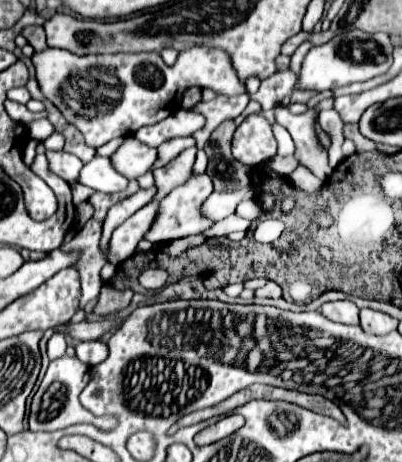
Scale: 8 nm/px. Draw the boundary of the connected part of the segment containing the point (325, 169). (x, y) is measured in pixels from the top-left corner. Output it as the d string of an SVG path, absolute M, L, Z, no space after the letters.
M280 103L275 106L275 121L283 125L293 141L295 141L295 159L299 165L307 167L313 175L317 175L321 181L325 181L331 175L331 165L327 163L327 149L319 141L315 133L315 121L317 121L317 109L311 109L301 115L293 115L287 107Z

